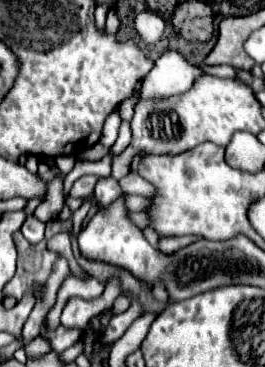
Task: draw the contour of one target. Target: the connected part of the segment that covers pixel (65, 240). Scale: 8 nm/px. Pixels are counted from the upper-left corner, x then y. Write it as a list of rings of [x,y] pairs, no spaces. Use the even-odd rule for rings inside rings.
[[[61,232],[59,234],[56,234],[47,241],[47,246],[49,250],[61,256],[64,256],[68,260],[72,274],[78,276],[78,278],[90,277],[90,274],[80,268],[73,255],[70,236],[68,232]]]

